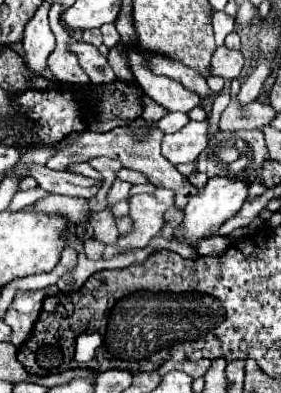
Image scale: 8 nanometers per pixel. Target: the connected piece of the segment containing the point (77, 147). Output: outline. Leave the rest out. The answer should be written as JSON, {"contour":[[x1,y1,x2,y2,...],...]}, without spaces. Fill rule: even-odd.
{"contour":[[144,119,136,121,134,125,126,125,126,127,114,127,112,131,108,133,94,133,94,131,84,131,76,137,76,141,64,149,60,149,54,157,48,159,46,167,50,169,66,169,66,165,70,163,82,163,86,159,92,159,92,157,100,157,100,155,106,155,106,157,112,157,112,159,118,159,124,167,130,167,130,169,136,169,136,171,142,171,150,183,154,183,156,187,168,187,168,189,174,189,176,191,176,207,178,209,184,209,188,199,196,193,196,189,190,185,190,181,180,175,176,171,176,167,172,163,166,163,166,158,161,153,161,143,164,133,154,125,154,123,146,123],[138,127,144,127,146,135,140,137,138,135]]}

